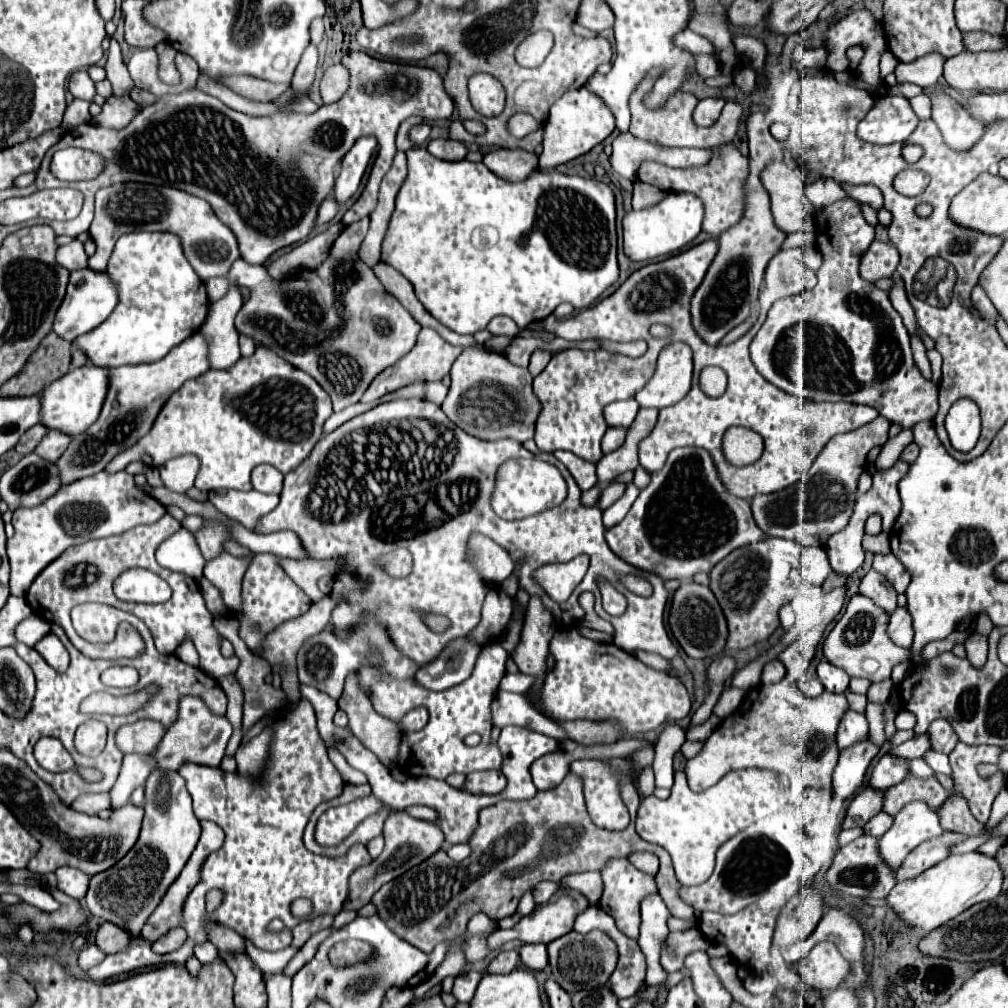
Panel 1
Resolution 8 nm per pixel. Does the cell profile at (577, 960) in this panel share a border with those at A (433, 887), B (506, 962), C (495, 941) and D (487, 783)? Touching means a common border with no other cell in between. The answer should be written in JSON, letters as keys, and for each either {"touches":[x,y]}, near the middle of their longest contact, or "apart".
{"A":"apart","B":"apart","C":{"touches":[559,937]},"D":"apart"}

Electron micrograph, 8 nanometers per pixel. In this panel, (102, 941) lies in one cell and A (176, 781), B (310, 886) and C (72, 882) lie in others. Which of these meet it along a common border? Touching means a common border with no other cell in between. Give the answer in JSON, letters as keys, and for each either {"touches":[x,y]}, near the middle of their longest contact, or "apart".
{"A":{"touches":[119,928]},"B":{"touches":[122,950]},"C":"apart"}

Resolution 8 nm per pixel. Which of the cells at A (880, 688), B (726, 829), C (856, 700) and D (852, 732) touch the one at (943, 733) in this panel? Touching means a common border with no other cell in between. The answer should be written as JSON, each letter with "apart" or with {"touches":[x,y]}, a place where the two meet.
{"A":"apart","B":"apart","C":"apart","D":"apart"}

